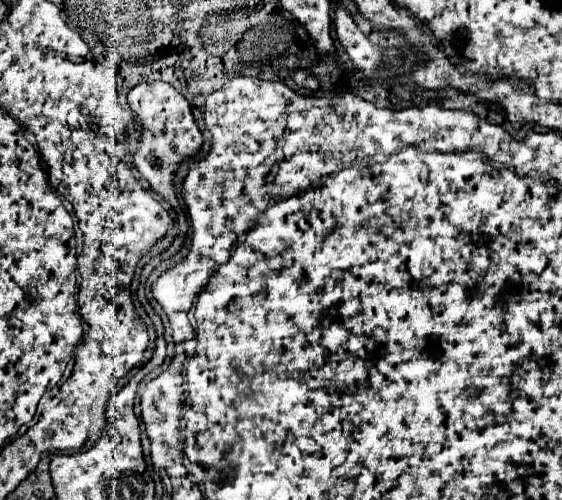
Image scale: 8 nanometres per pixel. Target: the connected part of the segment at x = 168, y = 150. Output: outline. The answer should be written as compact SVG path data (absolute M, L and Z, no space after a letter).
M165 81L139 83L129 93L129 107L141 123L141 145L135 155L135 167L152 189L158 194L163 193L165 197L167 177L173 177L173 173L185 159L201 151L203 135L193 119L189 101Z

